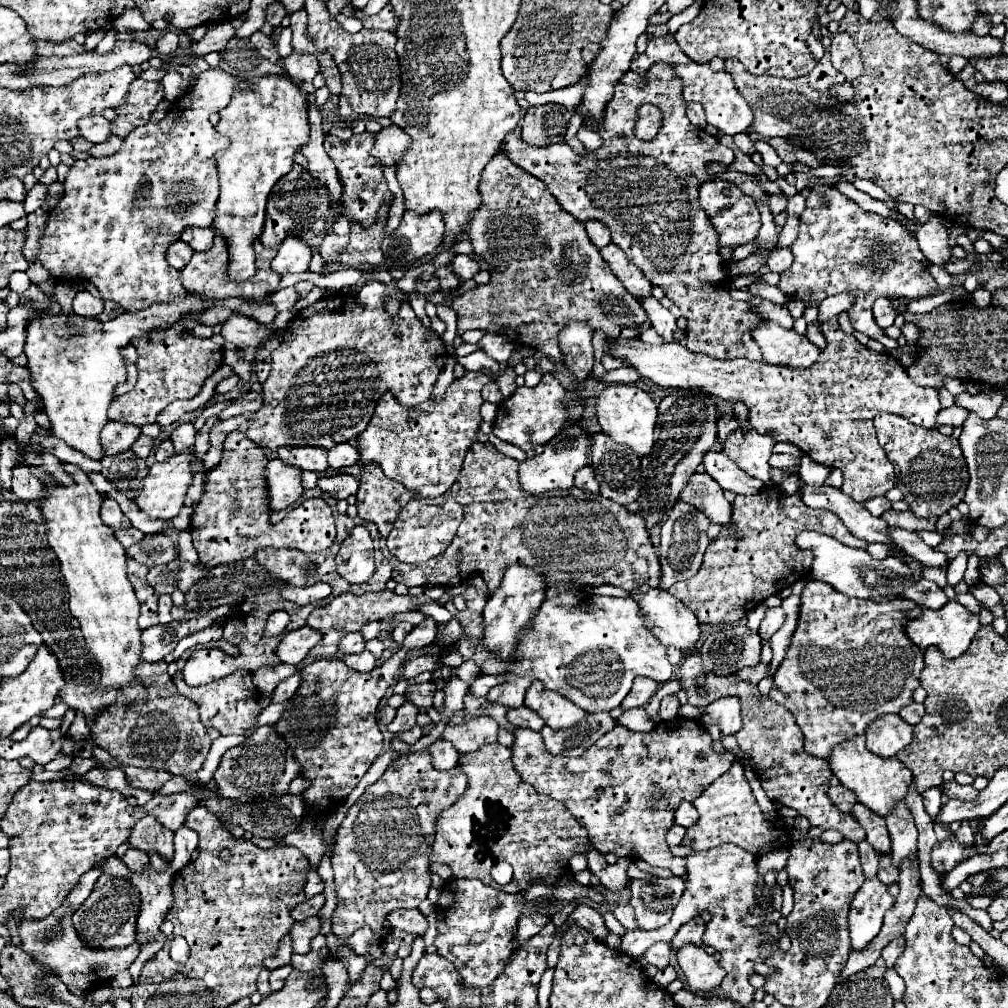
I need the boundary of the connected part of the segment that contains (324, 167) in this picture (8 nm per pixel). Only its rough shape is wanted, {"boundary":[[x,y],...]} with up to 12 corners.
{"boundary":[[309,103],[309,143],[301,153],[309,171],[327,185],[329,197],[341,193],[333,159],[323,149],[323,117]]}

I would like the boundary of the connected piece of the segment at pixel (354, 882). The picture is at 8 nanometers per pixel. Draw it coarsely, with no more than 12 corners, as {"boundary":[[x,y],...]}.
{"boundary":[[427,749],[395,759],[337,829],[333,933],[419,907],[439,813],[467,789]]}

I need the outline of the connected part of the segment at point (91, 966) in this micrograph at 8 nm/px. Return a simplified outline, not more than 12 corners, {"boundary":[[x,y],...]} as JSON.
{"boundary":[[87,871],[45,919],[21,921],[21,951],[75,995],[129,969],[137,945],[89,949],[71,915],[101,871]]}

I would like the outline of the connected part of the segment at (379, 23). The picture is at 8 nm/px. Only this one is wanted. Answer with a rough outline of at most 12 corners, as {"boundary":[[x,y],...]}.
{"boundary":[[385,5],[377,15],[367,15],[353,7],[353,17],[365,29],[383,29],[395,33],[399,17],[393,5]]}

